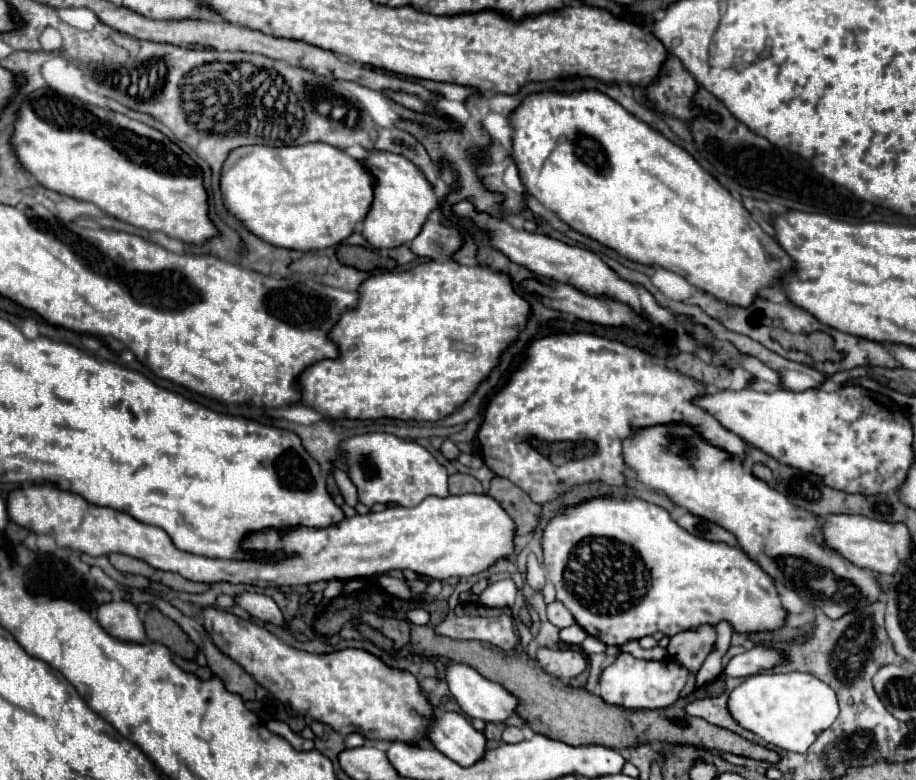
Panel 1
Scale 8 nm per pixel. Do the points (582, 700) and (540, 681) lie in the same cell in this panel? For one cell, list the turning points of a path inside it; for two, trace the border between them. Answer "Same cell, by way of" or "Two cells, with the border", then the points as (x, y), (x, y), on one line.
Same cell, by way of (560, 694)

